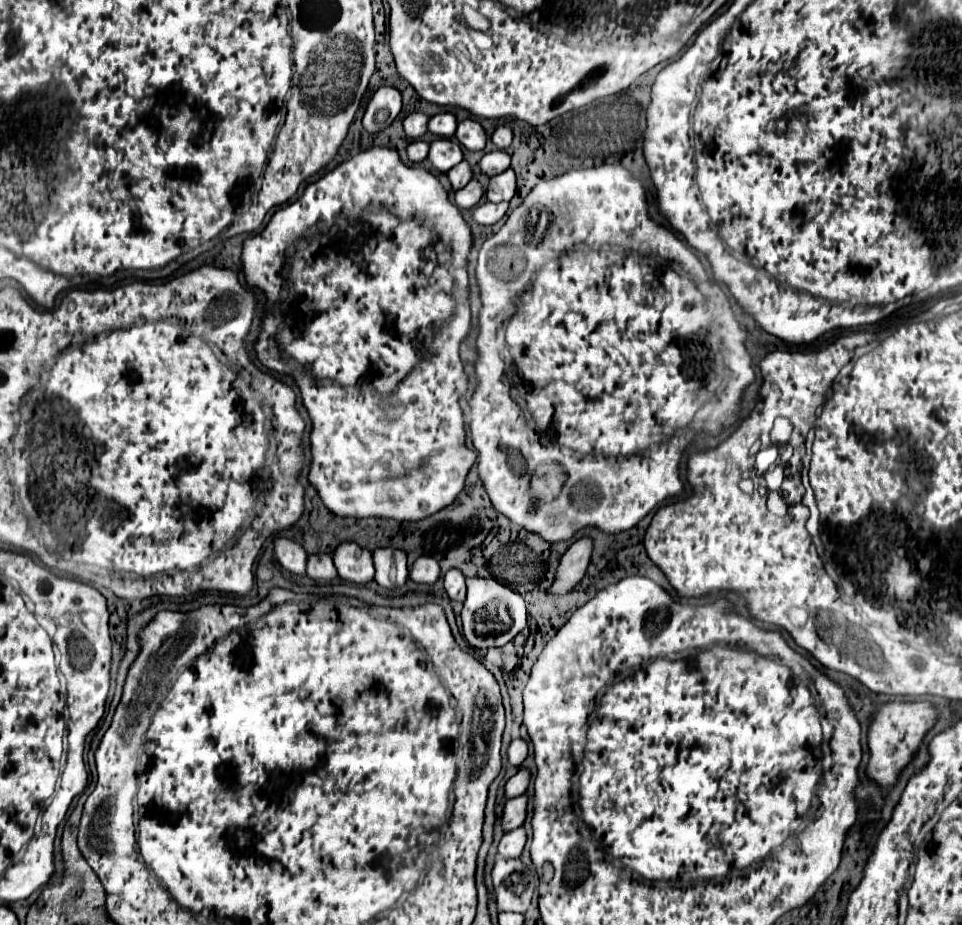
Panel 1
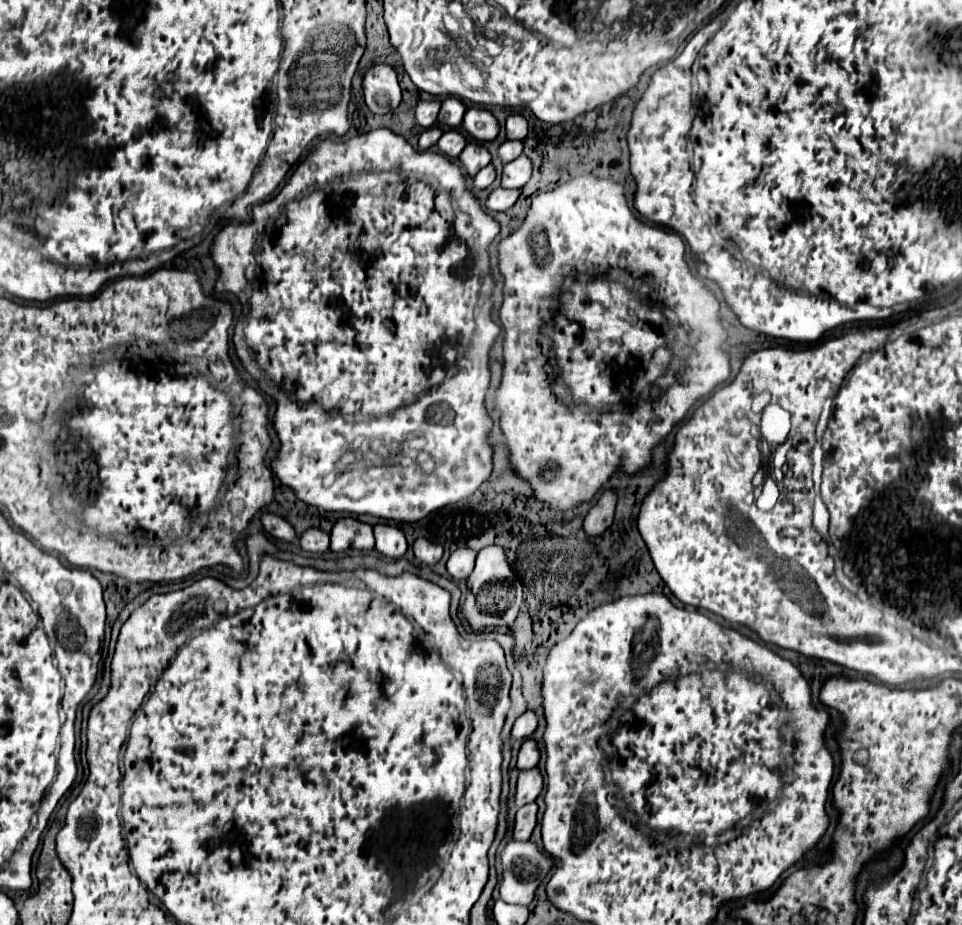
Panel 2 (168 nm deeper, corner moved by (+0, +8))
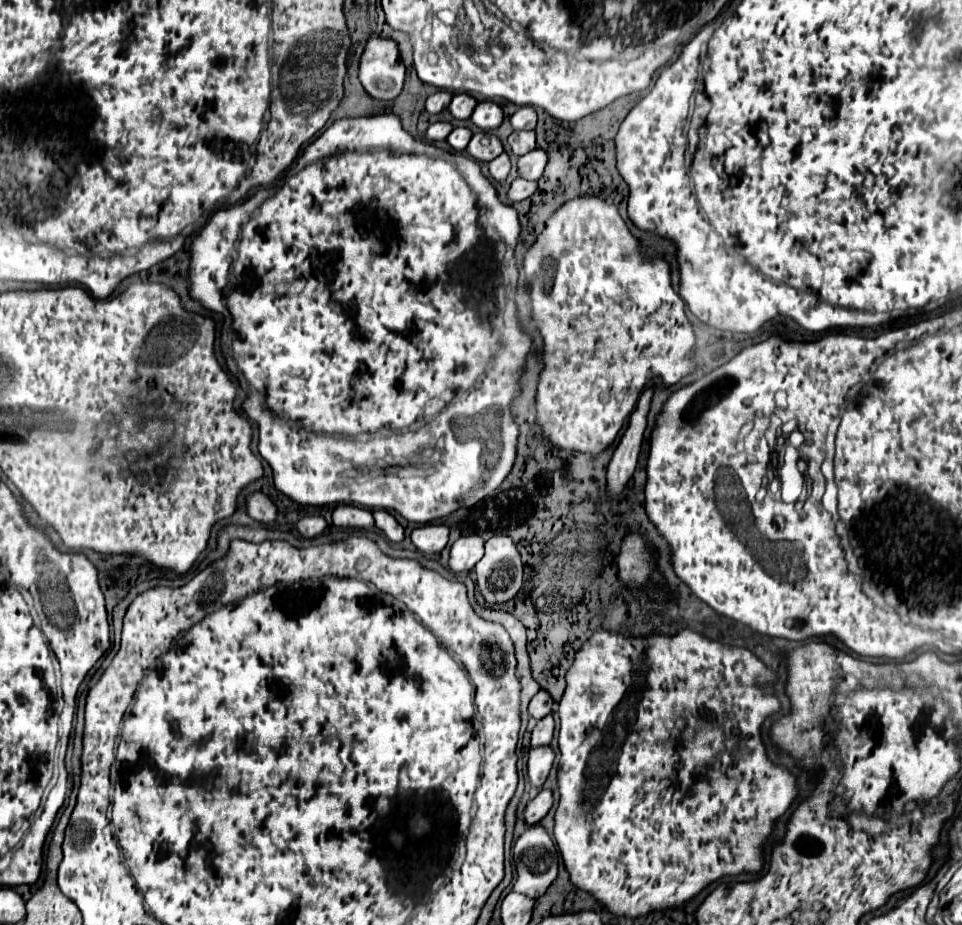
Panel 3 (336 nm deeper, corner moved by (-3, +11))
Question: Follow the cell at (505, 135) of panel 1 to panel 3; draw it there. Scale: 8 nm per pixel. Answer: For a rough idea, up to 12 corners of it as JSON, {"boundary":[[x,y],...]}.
{"boundary":[[518,108],[510,122],[514,130],[534,130],[536,112]]}

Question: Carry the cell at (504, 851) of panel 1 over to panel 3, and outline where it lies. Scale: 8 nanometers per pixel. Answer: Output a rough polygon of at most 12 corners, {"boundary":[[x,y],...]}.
{"boundary":[[540,790],[524,810],[528,826],[538,824],[552,808],[552,792]]}

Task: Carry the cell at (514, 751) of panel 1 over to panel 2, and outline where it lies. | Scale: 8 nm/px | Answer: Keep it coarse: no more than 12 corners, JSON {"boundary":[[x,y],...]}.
{"boundary":[[525,711],[513,725],[513,739],[527,739],[537,729],[537,715]]}

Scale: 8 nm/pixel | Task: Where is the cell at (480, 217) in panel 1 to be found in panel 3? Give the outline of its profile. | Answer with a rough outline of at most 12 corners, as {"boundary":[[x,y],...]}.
{"boundary":[[516,178],[508,200],[520,202],[536,192],[536,182]]}

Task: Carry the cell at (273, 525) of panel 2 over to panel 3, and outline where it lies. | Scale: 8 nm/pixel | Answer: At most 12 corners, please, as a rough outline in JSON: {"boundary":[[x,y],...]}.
{"boundary":[[262,492],[248,498],[250,518],[272,524],[276,506]]}

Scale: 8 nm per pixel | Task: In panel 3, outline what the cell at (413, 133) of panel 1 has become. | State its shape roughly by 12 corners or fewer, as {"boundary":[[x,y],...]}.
{"boundary":[[450,92],[426,100],[428,114],[440,114],[452,100]]}

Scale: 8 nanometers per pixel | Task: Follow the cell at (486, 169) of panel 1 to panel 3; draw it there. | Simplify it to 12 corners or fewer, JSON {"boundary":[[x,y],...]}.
{"boundary":[[512,132],[508,136],[514,156],[536,148],[534,132]]}

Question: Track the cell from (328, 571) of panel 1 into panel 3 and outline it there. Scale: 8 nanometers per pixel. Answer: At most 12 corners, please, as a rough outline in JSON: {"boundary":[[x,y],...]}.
{"boundary":[[322,516],[298,520],[296,528],[304,538],[326,530]]}

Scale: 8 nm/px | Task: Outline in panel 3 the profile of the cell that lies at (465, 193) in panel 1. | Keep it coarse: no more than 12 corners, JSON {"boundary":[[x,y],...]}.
{"boundary":[[500,154],[488,164],[490,176],[504,182],[510,172],[508,154]]}

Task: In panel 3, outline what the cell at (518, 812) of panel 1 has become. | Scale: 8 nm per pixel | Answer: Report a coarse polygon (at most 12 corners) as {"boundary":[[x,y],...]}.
{"boundary":[[550,746],[532,748],[528,778],[534,788],[542,788],[554,762]]}

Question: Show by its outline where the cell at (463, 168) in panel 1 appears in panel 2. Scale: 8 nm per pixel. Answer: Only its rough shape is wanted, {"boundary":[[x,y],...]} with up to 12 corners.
{"boundary":[[469,143],[459,155],[473,177],[491,163],[491,153],[479,143]]}

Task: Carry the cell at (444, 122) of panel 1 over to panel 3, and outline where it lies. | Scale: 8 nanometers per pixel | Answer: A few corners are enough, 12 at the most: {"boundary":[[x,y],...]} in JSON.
{"boundary":[[454,94],[448,110],[456,120],[468,120],[478,100]]}

